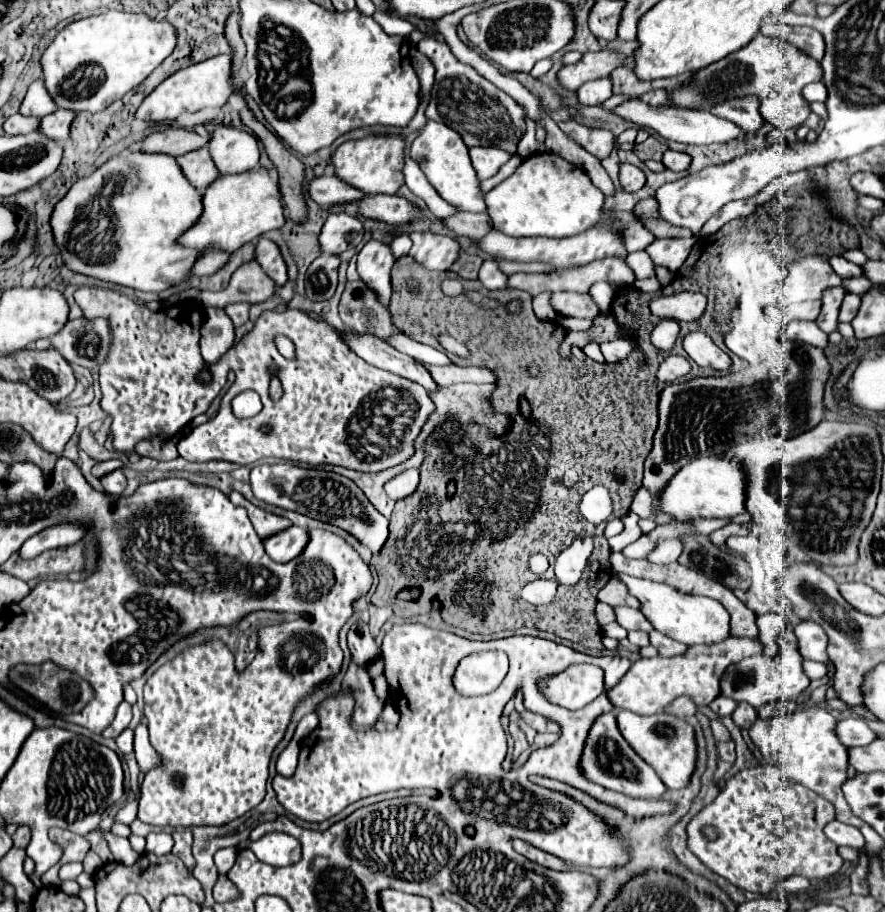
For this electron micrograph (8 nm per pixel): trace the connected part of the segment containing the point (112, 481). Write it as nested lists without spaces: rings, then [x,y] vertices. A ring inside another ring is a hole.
[[[115,470],[113,474],[105,474],[105,478],[101,478],[101,486],[109,494],[123,494],[125,484],[127,482],[125,482],[125,476],[121,470]]]

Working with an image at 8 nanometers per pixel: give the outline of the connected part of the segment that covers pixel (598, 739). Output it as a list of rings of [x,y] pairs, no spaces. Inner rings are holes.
[[[611,712],[601,714],[601,718],[597,718],[597,722],[593,722],[593,726],[589,730],[589,738],[585,740],[585,746],[581,752],[579,768],[581,768],[581,774],[589,782],[611,788],[611,790],[621,792],[621,794],[627,794],[631,798],[659,798],[667,790],[663,786],[663,782],[659,780],[659,776],[655,774],[655,770],[651,770],[629,748],[629,744],[621,736],[617,722],[615,722],[615,716]]]

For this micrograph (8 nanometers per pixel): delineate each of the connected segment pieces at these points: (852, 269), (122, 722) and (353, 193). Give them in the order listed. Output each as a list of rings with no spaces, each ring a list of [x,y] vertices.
[[[833,256],[833,258],[831,258],[831,266],[833,266],[833,270],[835,270],[841,278],[861,276],[861,274],[863,274],[863,272],[861,272],[861,266],[857,266],[857,264],[845,260],[843,256]]]
[[[121,702],[119,708],[117,708],[115,720],[113,720],[111,726],[103,732],[103,736],[105,736],[105,738],[117,738],[117,736],[129,726],[129,722],[131,722],[131,704]]]
[[[319,176],[309,182],[309,196],[319,206],[331,206],[337,202],[353,202],[361,200],[365,194],[347,186],[335,176]]]

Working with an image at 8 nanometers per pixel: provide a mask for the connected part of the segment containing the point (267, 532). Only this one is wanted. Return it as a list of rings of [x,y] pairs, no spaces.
[[[231,492],[229,498],[231,498],[231,502],[233,502],[235,506],[243,506],[243,508],[247,510],[249,520],[253,522],[255,532],[257,532],[263,540],[265,540],[265,538],[271,538],[271,536],[277,534],[279,530],[287,530],[289,526],[293,526],[291,520],[281,518],[281,516],[275,516],[275,514],[269,514],[269,512],[257,508],[257,506],[253,506],[253,504],[251,504],[249,500],[245,500],[239,492]]]

